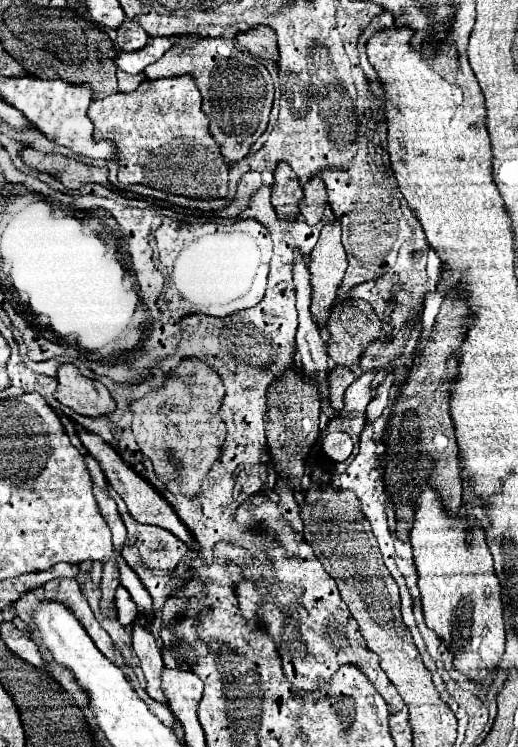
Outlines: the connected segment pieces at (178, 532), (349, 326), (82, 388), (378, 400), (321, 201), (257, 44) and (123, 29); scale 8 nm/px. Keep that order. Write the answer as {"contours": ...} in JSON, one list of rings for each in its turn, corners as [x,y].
{"contours":[[[[79,429],[79,437],[81,437],[83,445],[87,447],[87,451],[101,463],[101,469],[103,469],[103,473],[105,473],[109,485],[123,497],[123,501],[125,501],[125,505],[127,505],[127,509],[129,509],[129,513],[131,513],[131,517],[133,517],[135,521],[147,523],[147,525],[159,525],[161,529],[171,531],[177,539],[181,539],[189,549],[195,551],[193,539],[191,539],[187,527],[179,521],[179,517],[177,517],[177,513],[173,511],[173,507],[171,507],[143,477],[139,477],[139,475],[121,459],[121,455],[119,455],[111,445],[103,443],[99,435],[93,435],[93,433],[85,431],[85,429]]],[[[351,299],[351,301],[335,305],[335,309],[331,311],[329,323],[327,323],[327,331],[331,337],[331,343],[327,347],[329,357],[341,367],[353,367],[359,363],[367,345],[381,335],[381,321],[369,303],[361,299]]],[[[73,363],[59,367],[57,383],[59,387],[55,391],[55,399],[79,415],[101,417],[115,411],[115,401],[107,387],[101,381],[83,377]]],[[[389,373],[389,377],[385,379],[385,383],[381,387],[377,387],[377,395],[375,399],[371,401],[371,407],[375,413],[383,411],[387,407],[387,393],[389,393],[389,387],[391,387],[391,381],[393,381],[393,373]]],[[[313,177],[305,187],[303,187],[303,201],[299,205],[301,217],[307,225],[317,225],[319,221],[325,219],[325,207],[329,205],[327,197],[327,187],[321,181],[321,177]]],[[[257,27],[237,35],[237,43],[243,45],[253,57],[277,63],[279,61],[279,45],[277,35],[271,27]]],[[[125,19],[127,23],[123,23],[117,29],[117,39],[113,41],[115,49],[123,49],[123,51],[137,51],[143,49],[147,45],[149,35],[141,29],[141,25],[135,19]]]]}

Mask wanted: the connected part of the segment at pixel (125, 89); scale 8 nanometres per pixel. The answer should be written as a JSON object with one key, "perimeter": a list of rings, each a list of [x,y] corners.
{"perimeter":[[[117,71],[117,79],[119,79],[119,91],[121,93],[129,93],[129,91],[135,91],[147,77],[145,77],[145,73],[127,75],[123,71]]]}

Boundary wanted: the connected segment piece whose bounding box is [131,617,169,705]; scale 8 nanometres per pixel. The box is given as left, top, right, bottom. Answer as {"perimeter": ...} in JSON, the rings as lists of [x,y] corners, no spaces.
{"perimeter":[[[141,617],[135,619],[133,627],[133,649],[137,657],[141,659],[141,669],[147,679],[145,691],[159,703],[167,703],[167,695],[163,695],[161,687],[161,671],[163,671],[163,659],[161,659],[161,647],[157,645],[155,637],[151,635],[149,629],[145,629],[145,623]]]}

